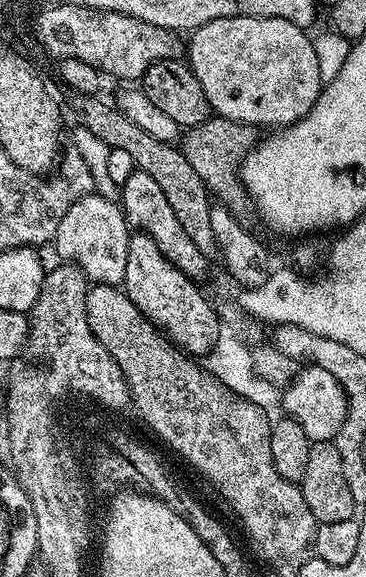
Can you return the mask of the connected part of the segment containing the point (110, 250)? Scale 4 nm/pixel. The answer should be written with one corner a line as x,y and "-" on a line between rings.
95,191
80,197
58,223
54,238
56,253
65,262
81,269
89,282
123,286
126,275
126,251
130,226
124,210
115,200
100,197

